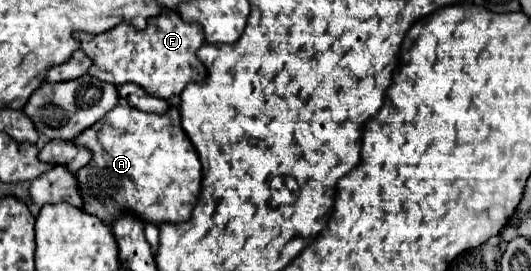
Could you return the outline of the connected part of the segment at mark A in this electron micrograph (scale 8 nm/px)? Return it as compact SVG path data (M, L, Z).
M120 100L96 126L74 140L92 150L88 166L76 172L84 194L84 210L112 224L120 212L134 212L144 222L186 222L200 196L202 168L198 152L180 124L180 112L170 106L166 114L140 112Z

